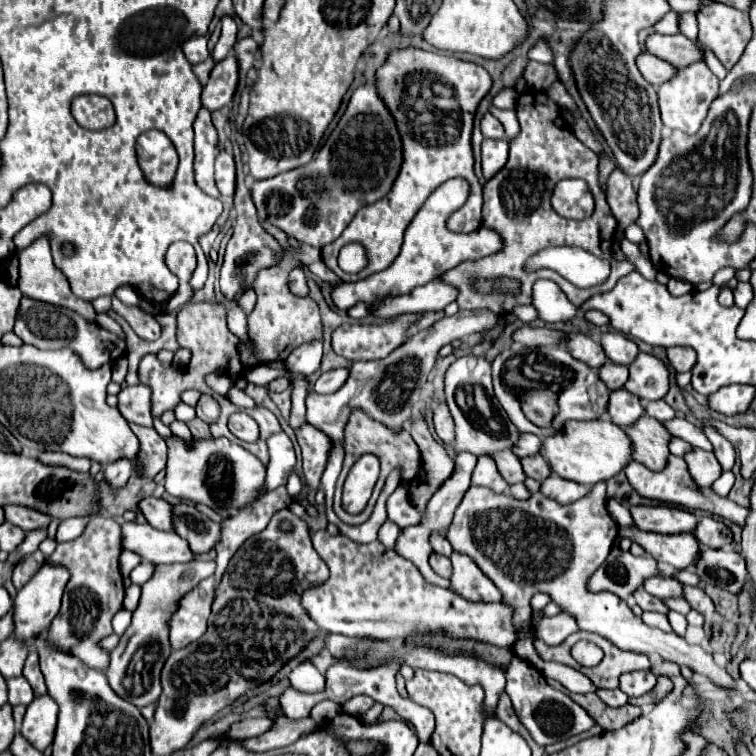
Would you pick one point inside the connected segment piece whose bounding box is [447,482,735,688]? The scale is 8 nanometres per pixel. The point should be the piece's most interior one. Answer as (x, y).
(536, 545)

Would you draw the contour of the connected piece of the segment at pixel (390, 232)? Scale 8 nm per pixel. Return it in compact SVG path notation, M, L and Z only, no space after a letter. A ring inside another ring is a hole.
M413 46L389 52L385 64L377 70L375 90L383 100L385 108L391 112L395 126L403 144L401 170L393 182L391 192L371 206L363 206L343 234L327 244L323 252L323 262L341 280L363 280L385 268L389 268L399 256L403 244L403 232L413 220L415 212L421 210L425 200L435 188L451 178L465 178L469 182L467 202L447 218L447 228L451 232L471 232L481 226L481 184L473 172L473 150L471 150L471 130L473 114L481 98L489 92L491 78L487 70L473 62L463 62L455 56L433 54L417 50ZM357 242L365 248L367 266L359 274L347 274L337 268L337 254L345 244Z

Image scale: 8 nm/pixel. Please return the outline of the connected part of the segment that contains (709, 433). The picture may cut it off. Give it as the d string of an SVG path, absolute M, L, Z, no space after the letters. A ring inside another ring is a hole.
M703 426L703 430L705 430L705 436L709 438L709 442L713 444L713 454L719 460L721 470L729 472L735 464L735 450L731 448L731 444L723 436L719 436L719 432L713 432L713 428Z

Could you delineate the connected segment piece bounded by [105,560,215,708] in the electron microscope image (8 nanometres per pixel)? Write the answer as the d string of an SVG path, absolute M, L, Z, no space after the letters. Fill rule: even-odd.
M191 560L185 564L155 566L153 578L143 584L141 600L137 610L133 612L131 626L121 636L117 648L109 652L109 666L105 670L105 676L111 690L117 696L135 704L137 708L143 708L145 704L151 704L159 698L161 694L159 674L167 656L171 654L171 646L167 640L167 616L171 616L183 592L195 588L203 578L213 576L213 572L215 572L215 560Z

